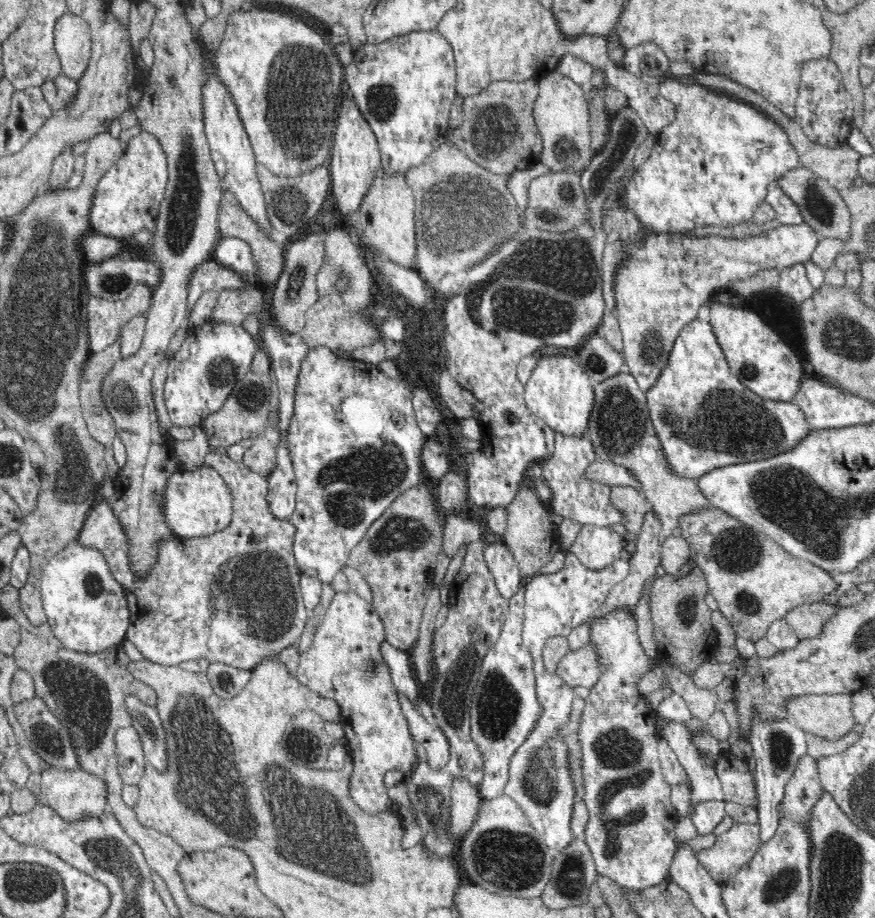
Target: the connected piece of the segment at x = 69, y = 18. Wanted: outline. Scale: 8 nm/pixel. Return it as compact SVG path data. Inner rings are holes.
M64 13L52 30L54 49L58 53L62 72L75 81L80 80L91 54L91 27L83 18Z

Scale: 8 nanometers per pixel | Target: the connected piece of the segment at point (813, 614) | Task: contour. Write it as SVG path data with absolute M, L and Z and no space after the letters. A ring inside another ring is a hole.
M824 602L800 604L792 608L784 619L793 626L799 638L814 638L822 632L824 624L838 612L838 608L838 604L828 605Z

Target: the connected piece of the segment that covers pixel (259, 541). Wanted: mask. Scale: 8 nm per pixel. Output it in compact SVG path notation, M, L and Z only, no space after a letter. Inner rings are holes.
M208 452L205 456L205 466L217 470L230 489L233 500L232 520L230 520L230 524L228 524L224 530L208 536L198 538L177 537L174 538L174 540L160 540L160 546L158 546L158 560L156 560L156 564L152 566L152 570L150 570L146 576L139 578L139 576L135 576L133 573L129 563L129 556L127 556L127 538L125 532L106 500L102 499L100 504L96 504L96 508L92 508L92 510L88 512L88 516L86 516L86 520L84 520L82 530L80 530L77 540L80 545L88 545L88 547L100 549L100 552L106 555L108 567L110 567L114 579L116 579L125 591L124 595L126 595L128 609L130 609L130 624L128 624L125 638L130 640L145 658L149 658L152 663L164 666L179 666L182 662L188 660L200 660L200 658L204 658L207 664L222 662L239 668L240 670L251 671L264 657L278 655L281 650L284 651L288 646L296 645L305 626L308 624L307 619L309 618L309 610L303 604L301 588L299 587L299 574L301 570L296 564L294 551L292 551L296 527L294 527L294 523L292 523L291 519L278 519L278 517L274 517L274 513L270 511L270 505L268 505L268 499L266 499L266 494L268 494L268 477L261 477L258 473L255 473L244 465L243 461L236 462L230 459L228 455L222 456L222 454Z

